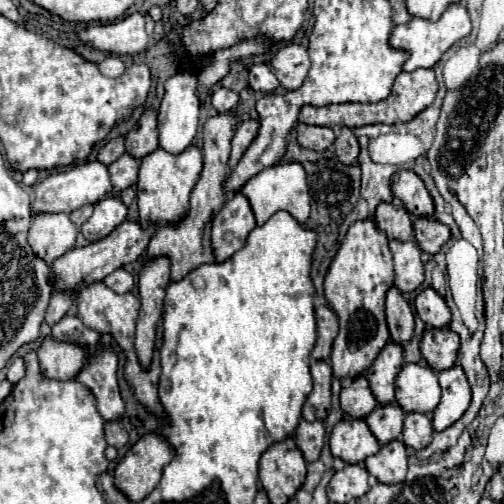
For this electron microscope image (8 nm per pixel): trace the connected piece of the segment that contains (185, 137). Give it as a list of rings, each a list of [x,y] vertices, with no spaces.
[[[176,72],[164,82],[164,98],[158,110],[158,130],[160,130],[160,148],[164,148],[170,154],[180,154],[186,150],[198,128],[200,118],[200,98],[198,98],[198,76],[192,72]]]

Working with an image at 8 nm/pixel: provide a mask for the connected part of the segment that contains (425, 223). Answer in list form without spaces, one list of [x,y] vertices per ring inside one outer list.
[[[412,216],[412,224],[418,246],[430,256],[434,256],[450,240],[450,228],[434,216]]]

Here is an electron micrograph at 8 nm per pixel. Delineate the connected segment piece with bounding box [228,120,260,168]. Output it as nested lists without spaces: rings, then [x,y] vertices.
[[[246,120],[236,128],[236,134],[232,138],[232,152],[230,152],[230,160],[228,160],[230,168],[234,168],[240,162],[242,154],[248,150],[252,140],[256,138],[258,128],[260,128],[260,124],[256,120]]]

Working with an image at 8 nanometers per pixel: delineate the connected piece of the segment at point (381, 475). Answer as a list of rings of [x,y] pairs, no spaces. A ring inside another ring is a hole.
[[[392,440],[384,444],[374,456],[368,456],[364,460],[366,470],[376,476],[378,482],[384,484],[396,484],[406,478],[406,466],[408,466],[408,452],[404,442]]]

